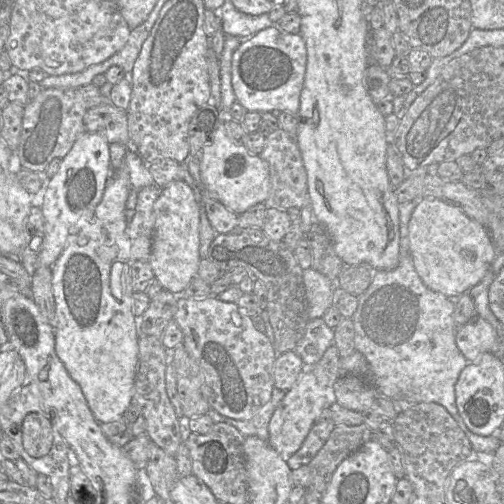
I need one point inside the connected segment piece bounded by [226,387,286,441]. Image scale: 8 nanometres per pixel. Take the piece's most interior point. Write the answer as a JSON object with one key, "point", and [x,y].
{"point":[258,426]}

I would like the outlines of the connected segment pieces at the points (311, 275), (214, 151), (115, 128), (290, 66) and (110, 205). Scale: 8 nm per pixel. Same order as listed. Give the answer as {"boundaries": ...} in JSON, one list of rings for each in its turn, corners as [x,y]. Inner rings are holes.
{"boundaries":[[[[312,267],[303,270],[303,284],[310,320],[323,318],[332,306],[333,292],[336,284]]],[[[225,121],[220,123],[213,141],[203,148],[199,162],[202,186],[238,216],[267,200],[270,191],[268,164],[259,155],[250,154],[241,142],[229,138]]],[[[104,102],[89,109],[84,116],[84,129],[103,135],[109,144],[129,143],[127,111],[111,102]]],[[[277,24],[244,39],[232,56],[232,87],[246,111],[286,111],[297,116],[306,68],[306,47],[300,34],[287,34]]],[[[128,151],[118,169],[111,172],[100,203],[86,220],[79,220],[76,240],[67,240],[66,246],[52,265],[52,291],[55,301],[55,352],[71,379],[80,387],[86,402],[100,423],[121,419],[133,396],[138,363],[137,318],[132,312],[130,276],[130,241],[126,235],[126,201],[131,187],[140,190],[154,184],[146,164],[134,151]]]]}

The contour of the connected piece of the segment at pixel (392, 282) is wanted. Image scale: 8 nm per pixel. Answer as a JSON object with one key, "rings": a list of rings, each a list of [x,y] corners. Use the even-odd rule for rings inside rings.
{"rings":[[[411,201],[406,204],[399,205],[399,245],[400,245],[400,252],[399,252],[399,261],[398,264],[386,271],[375,271],[374,278],[369,286],[369,288],[366,290],[366,292],[359,297],[359,303],[357,310],[352,318],[354,328],[355,328],[355,349],[356,351],[362,353],[369,365],[370,370],[374,379],[375,387],[378,389],[379,393],[389,397],[396,403],[396,407],[398,408],[398,413],[400,410],[404,410],[408,407],[411,407],[413,404],[420,403],[420,402],[435,402],[442,406],[444,406],[447,411],[452,415],[452,417],[457,421],[460,428],[463,430],[463,432],[467,435],[469,438],[473,449],[479,452],[485,452],[485,453],[494,453],[497,448],[499,447],[501,440],[496,435],[490,435],[490,436],[482,436],[479,434],[474,433],[471,431],[466,424],[464,423],[464,420],[462,419],[460,412],[457,407],[456,403],[456,383],[458,381],[458,378],[460,376],[461,371],[464,369],[464,367],[467,365],[468,361],[465,358],[465,356],[462,354],[462,352],[459,350],[456,340],[455,340],[455,333],[456,333],[456,326],[454,323],[454,311],[455,311],[455,303],[454,300],[451,298],[448,298],[444,296],[441,293],[435,292],[430,290],[425,284],[422,282],[421,278],[419,277],[414,262],[410,253],[409,249],[409,237],[408,237],[408,225],[411,218],[411,215],[417,205],[418,201]]]}

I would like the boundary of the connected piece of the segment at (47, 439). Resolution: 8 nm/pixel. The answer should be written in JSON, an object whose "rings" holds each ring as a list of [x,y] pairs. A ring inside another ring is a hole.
{"rings":[[[29,413],[23,420],[22,431],[24,448],[31,457],[41,458],[48,454],[52,447],[53,433],[47,415]]]}

